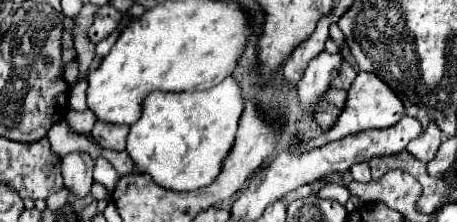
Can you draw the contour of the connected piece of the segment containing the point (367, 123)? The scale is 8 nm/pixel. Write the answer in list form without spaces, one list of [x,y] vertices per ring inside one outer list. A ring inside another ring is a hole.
[[[360,71],[360,73],[356,75],[356,79],[352,81],[348,93],[346,93],[346,103],[344,103],[342,113],[338,115],[336,123],[334,123],[328,131],[324,131],[322,135],[303,142],[302,147],[298,151],[306,151],[306,149],[318,147],[318,145],[325,145],[328,141],[346,137],[346,135],[350,135],[350,133],[366,131],[366,129],[392,127],[392,125],[396,125],[402,117],[404,117],[404,105],[402,105],[402,101],[396,97],[396,93],[394,93],[384,81],[380,81],[376,75]]]

